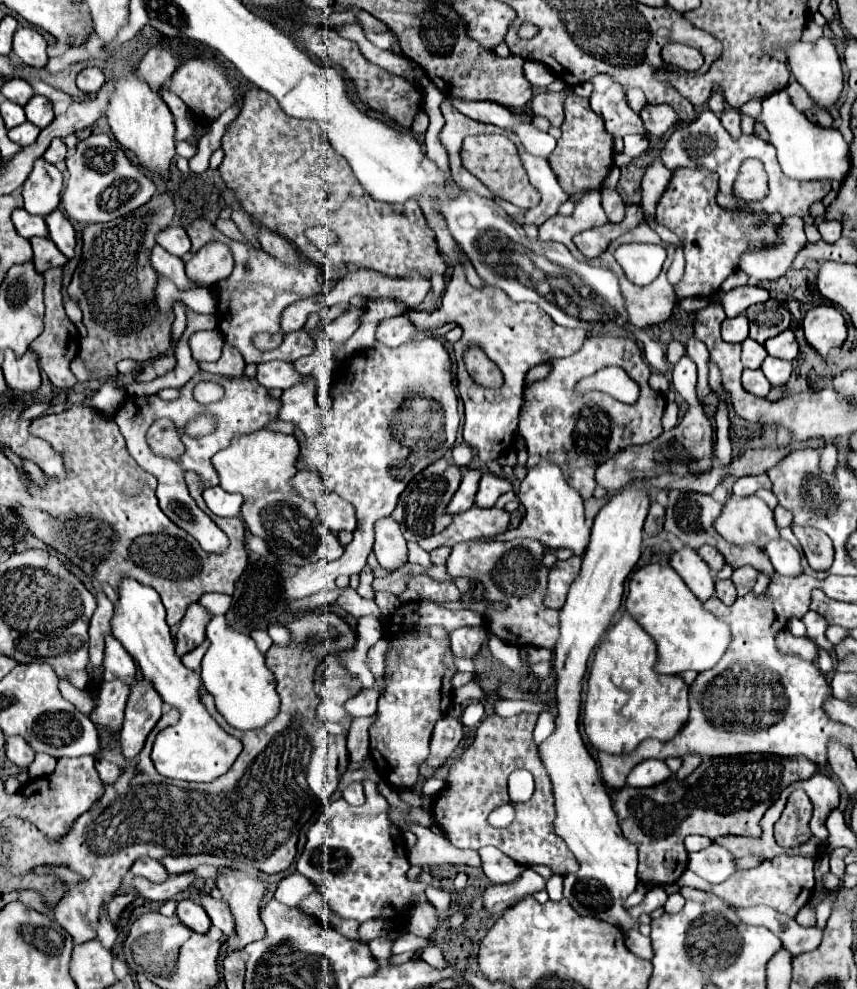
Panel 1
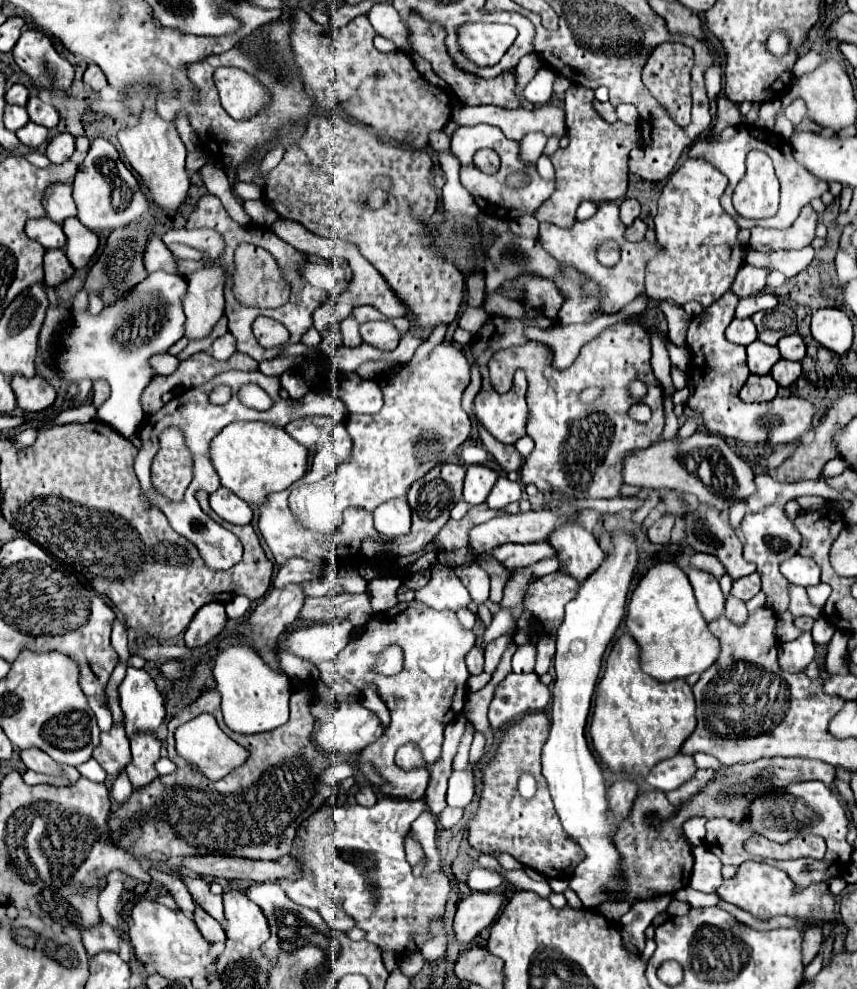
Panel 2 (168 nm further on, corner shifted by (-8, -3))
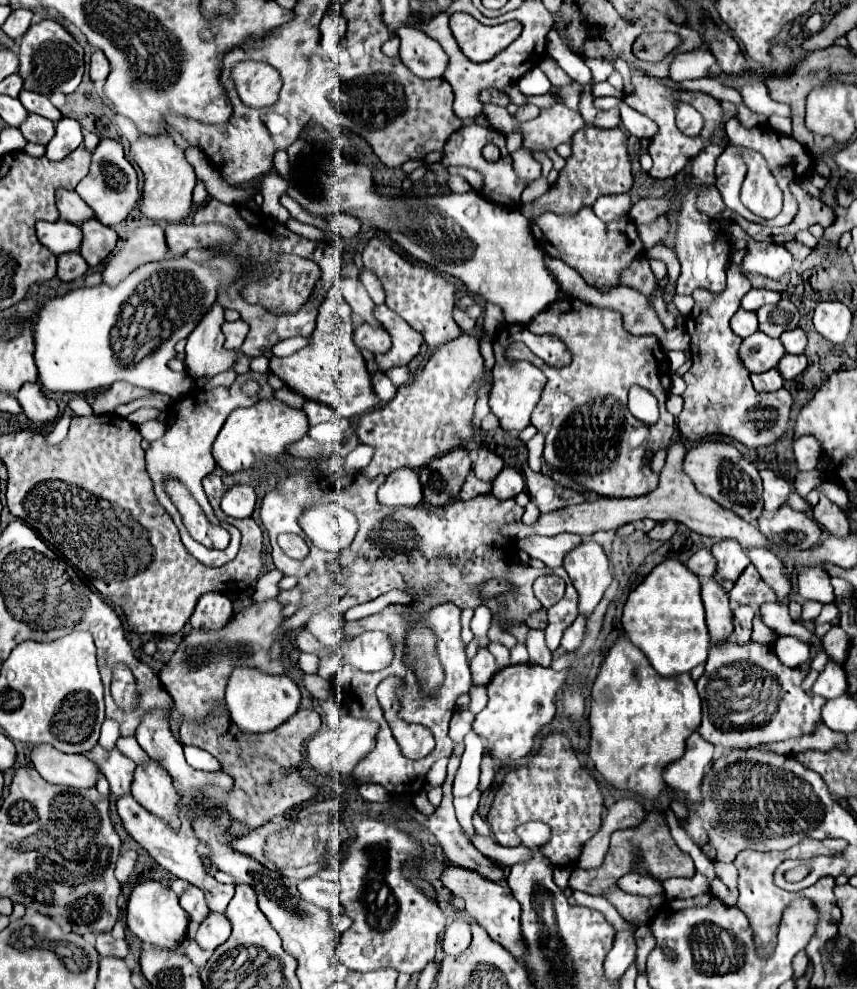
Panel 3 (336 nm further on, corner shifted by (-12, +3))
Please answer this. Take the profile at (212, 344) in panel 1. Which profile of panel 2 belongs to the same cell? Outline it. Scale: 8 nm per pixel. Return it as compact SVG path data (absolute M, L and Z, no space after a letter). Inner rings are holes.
M227 332L225 336L221 336L221 338L217 338L213 342L213 346L211 346L209 352L217 360L229 360L235 354L235 350L237 350L235 348L235 336L231 332Z

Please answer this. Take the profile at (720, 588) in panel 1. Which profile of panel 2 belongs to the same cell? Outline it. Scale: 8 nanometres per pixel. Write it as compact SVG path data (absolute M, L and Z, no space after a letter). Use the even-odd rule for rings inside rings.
M727 596L725 616L727 616L735 626L743 626L745 620L747 620L747 608L745 608L745 602L741 602L741 600L733 598L733 596Z

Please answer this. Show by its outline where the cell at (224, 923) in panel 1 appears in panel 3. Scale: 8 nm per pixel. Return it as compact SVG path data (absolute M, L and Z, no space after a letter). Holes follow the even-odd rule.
M125 794L117 800L117 812L123 820L123 828L127 830L127 834L141 846L145 848L151 858L155 858L159 862L161 868L165 868L167 872L171 872L175 878L181 878L181 880L187 880L191 884L195 884L197 888L201 888L205 892L205 898L207 898L207 906L213 910L213 912L225 912L229 900L233 898L233 884L219 884L213 876L209 876L205 872L205 866L199 858L199 854L195 852L199 840L195 836L189 836L189 834L183 834L181 830L175 830L175 828L169 828L169 824L165 824L165 820L161 820L159 816L153 816L153 812L147 812L147 808L143 808L135 798L133 794Z

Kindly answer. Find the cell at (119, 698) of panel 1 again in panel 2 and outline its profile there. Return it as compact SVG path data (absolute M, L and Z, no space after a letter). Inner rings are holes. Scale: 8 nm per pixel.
M113 726L109 732L103 732L99 746L93 750L93 758L101 764L107 774L121 774L131 762L129 738L125 736L125 728Z

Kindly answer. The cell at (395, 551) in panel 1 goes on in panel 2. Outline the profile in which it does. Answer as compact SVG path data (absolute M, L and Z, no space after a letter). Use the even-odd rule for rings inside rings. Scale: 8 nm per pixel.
M405 496L391 498L375 508L373 520L375 520L375 528L381 534L387 534L387 536L407 534L411 526L411 506Z

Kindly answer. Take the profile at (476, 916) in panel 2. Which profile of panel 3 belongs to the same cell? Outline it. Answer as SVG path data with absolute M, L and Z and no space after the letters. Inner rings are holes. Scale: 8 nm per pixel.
M463 918L451 922L445 930L445 940L443 940L443 952L447 956L457 956L463 950L467 950L467 946L471 944L471 924Z

